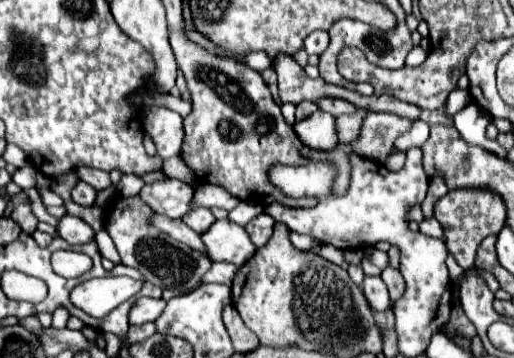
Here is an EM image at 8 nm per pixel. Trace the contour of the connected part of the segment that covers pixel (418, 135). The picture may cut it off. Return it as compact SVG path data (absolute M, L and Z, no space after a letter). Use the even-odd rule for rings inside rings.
M418 119L418 121L414 121L414 125L412 125L412 129L408 133L404 133L404 135L400 135L396 139L394 147L400 149L402 153L406 153L412 147L420 147L426 139L428 139L428 125Z

